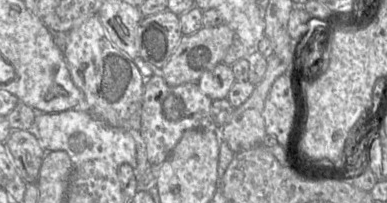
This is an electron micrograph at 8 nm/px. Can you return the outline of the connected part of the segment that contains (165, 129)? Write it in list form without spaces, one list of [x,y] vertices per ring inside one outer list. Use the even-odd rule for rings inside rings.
[[[159,73],[146,78],[141,108],[141,126],[139,133],[145,141],[145,150],[150,165],[161,165],[171,154],[183,134],[192,129],[213,129],[211,120],[212,101],[198,87],[197,83],[169,86]]]

